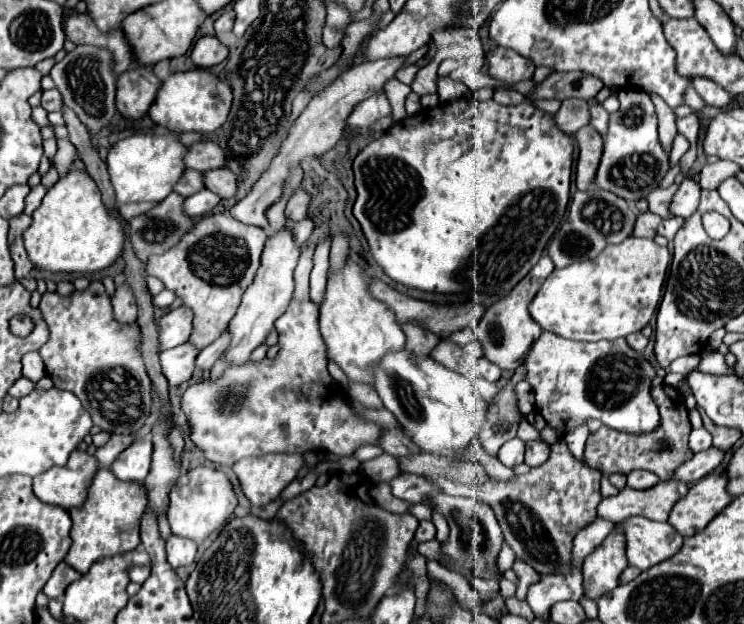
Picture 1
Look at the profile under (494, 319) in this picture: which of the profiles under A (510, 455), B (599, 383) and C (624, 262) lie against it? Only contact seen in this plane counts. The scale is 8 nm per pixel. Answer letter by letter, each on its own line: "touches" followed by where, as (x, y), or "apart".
A: apart
B: touches (536, 339)
C: touches (532, 300)

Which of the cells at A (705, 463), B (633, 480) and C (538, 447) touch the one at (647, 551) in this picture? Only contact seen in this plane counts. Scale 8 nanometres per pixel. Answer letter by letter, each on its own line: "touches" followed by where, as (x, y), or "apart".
A: apart
B: apart
C: apart

